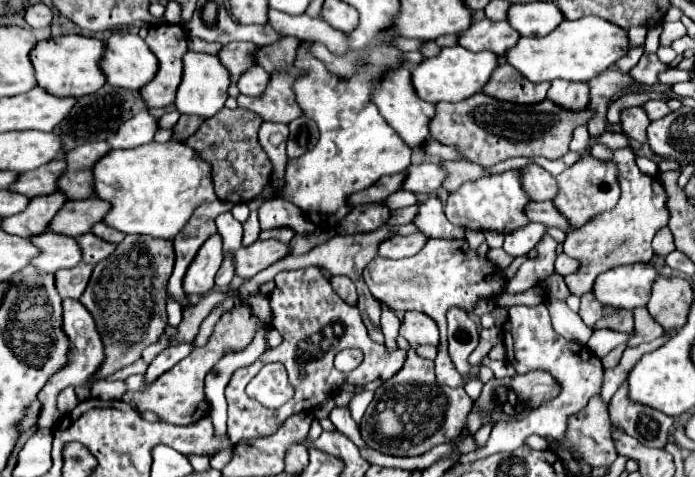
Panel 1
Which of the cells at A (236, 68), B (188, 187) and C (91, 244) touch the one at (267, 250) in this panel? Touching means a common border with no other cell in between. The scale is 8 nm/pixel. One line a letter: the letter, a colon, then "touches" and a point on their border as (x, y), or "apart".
A: apart
B: apart
C: apart

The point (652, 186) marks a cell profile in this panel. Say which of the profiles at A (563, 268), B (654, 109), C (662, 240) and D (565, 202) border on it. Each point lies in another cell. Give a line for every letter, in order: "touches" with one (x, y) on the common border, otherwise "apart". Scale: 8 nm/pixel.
A: touches (576, 259)
B: apart
C: touches (653, 237)
D: touches (620, 191)

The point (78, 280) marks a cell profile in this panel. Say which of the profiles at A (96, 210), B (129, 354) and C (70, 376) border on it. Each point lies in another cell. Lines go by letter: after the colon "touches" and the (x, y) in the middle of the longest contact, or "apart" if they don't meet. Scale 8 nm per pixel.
A: apart
B: touches (87, 282)
C: touches (71, 298)

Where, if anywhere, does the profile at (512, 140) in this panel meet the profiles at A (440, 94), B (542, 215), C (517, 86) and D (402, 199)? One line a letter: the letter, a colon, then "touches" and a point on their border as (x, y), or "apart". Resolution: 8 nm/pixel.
A: touches (458, 100)
B: apart
C: touches (511, 102)
D: apart

